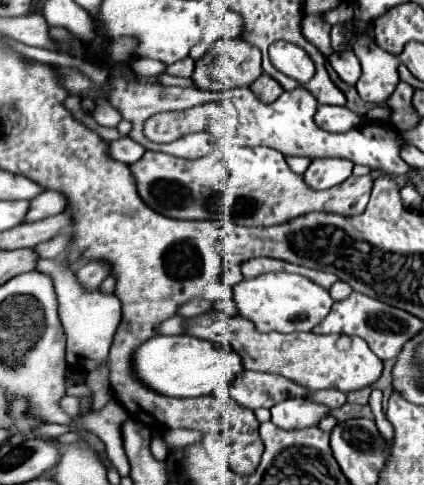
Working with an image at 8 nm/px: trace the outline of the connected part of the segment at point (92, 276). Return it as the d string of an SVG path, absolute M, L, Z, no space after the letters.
M87 262L87 264L83 264L83 266L77 270L75 276L77 276L79 284L81 284L87 292L91 292L91 290L99 288L99 284L107 278L107 274L109 274L107 264L103 264L103 262Z

